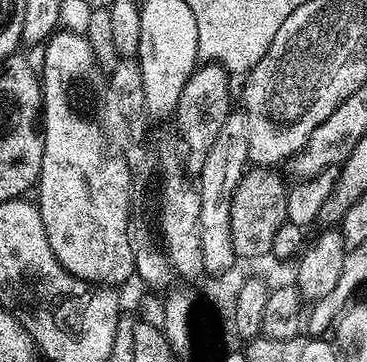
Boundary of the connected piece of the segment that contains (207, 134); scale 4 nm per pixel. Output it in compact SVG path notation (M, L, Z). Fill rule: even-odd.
M202 61L188 77L180 95L176 118L182 129L184 143L184 162L191 176L197 177L202 171L204 161L208 157L208 149L216 145L216 137L220 137L220 129L224 129L224 121L228 121L232 110L230 104L231 72L227 71L221 63L215 61Z

